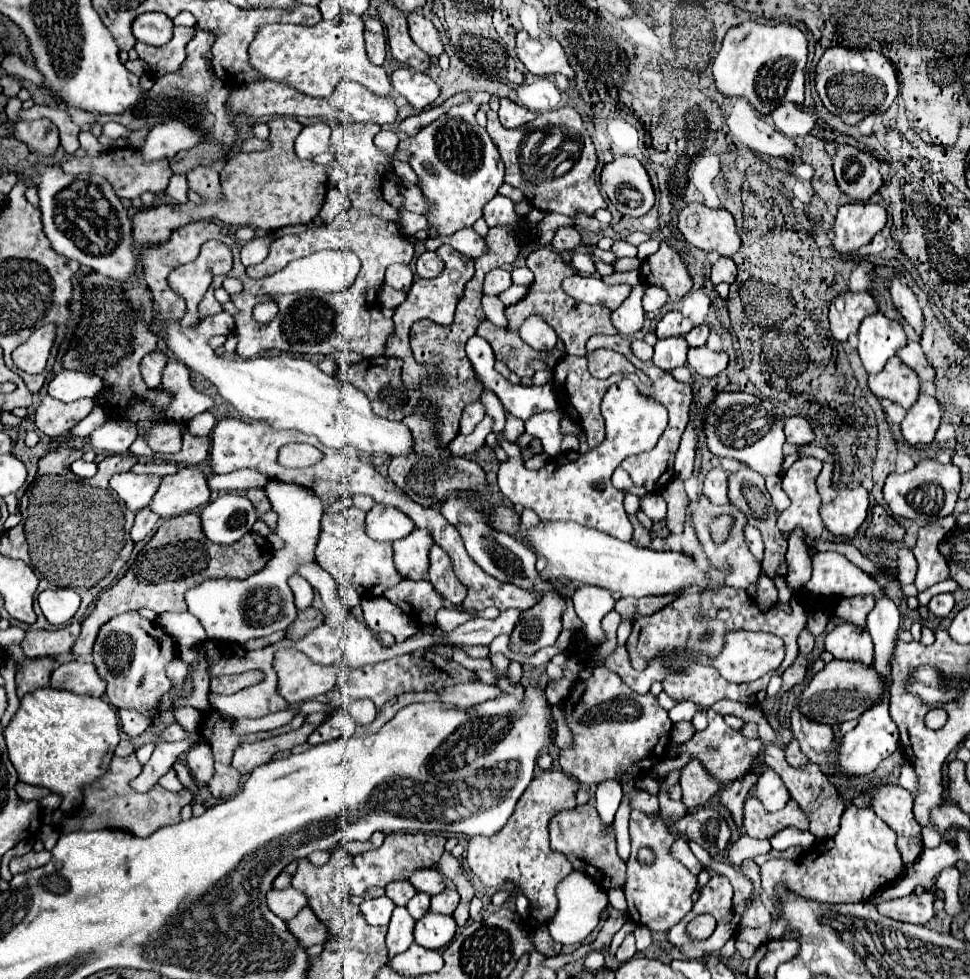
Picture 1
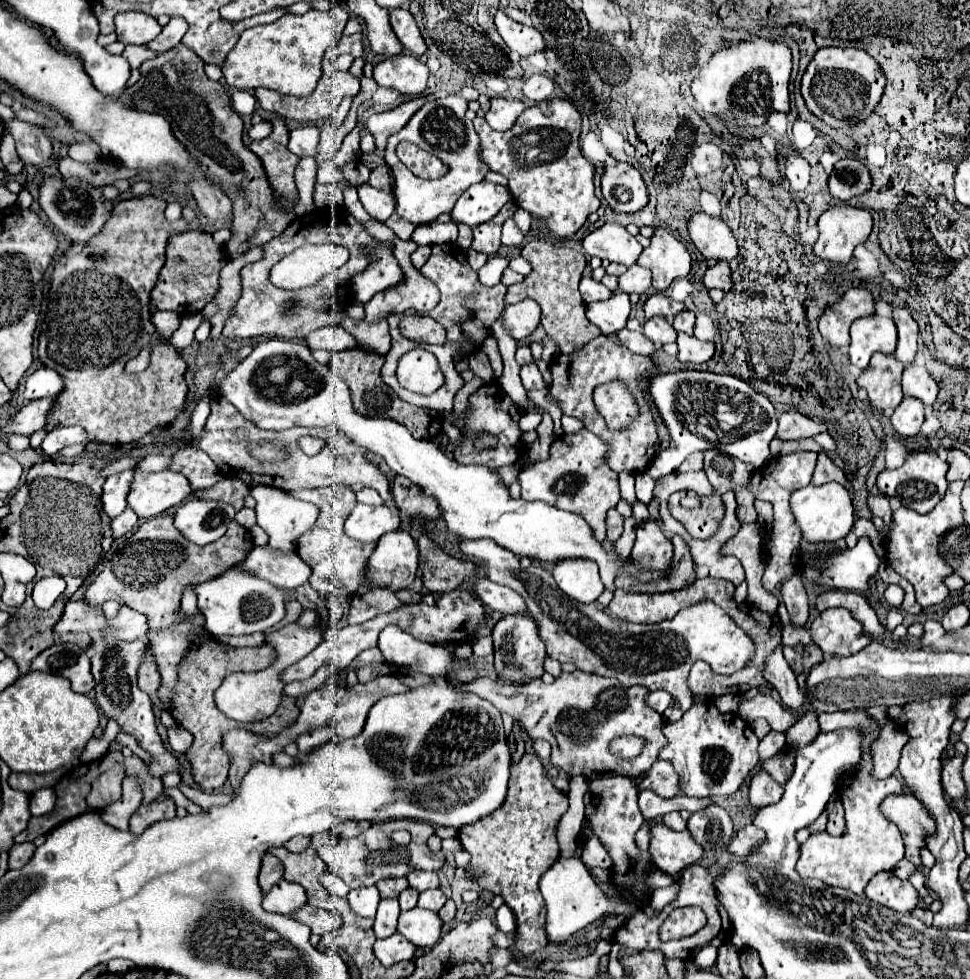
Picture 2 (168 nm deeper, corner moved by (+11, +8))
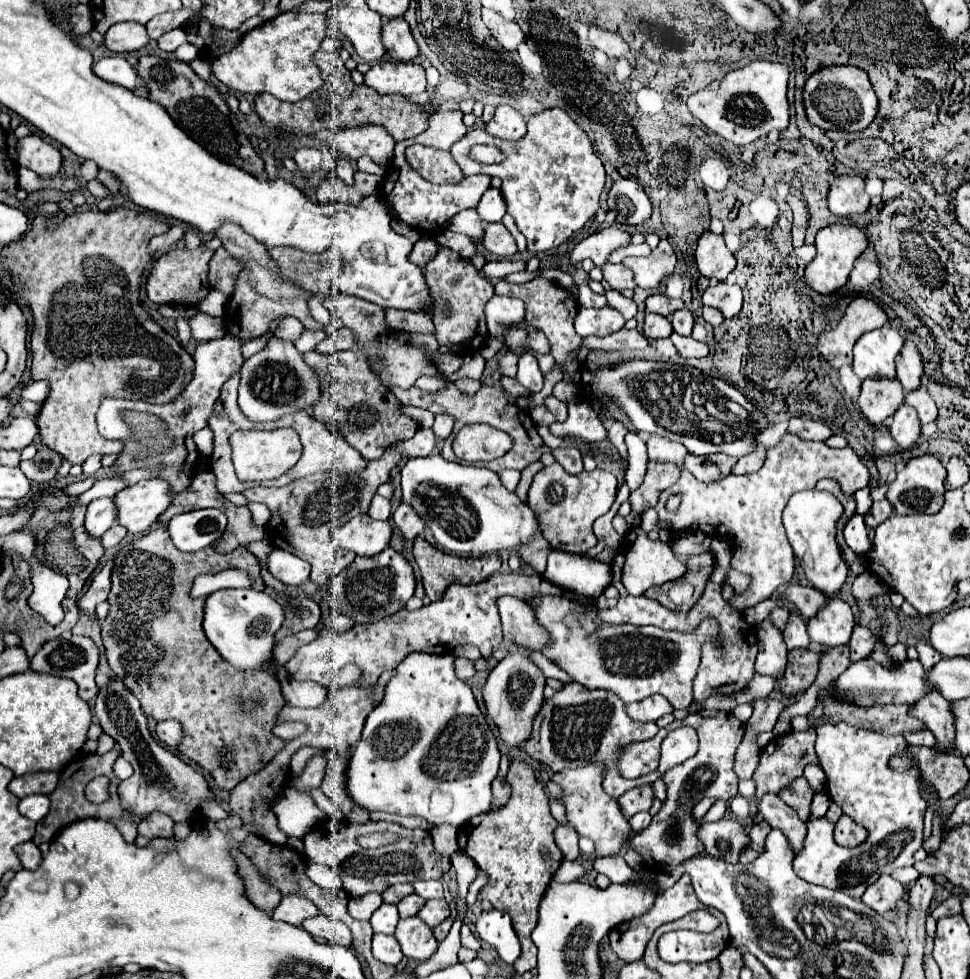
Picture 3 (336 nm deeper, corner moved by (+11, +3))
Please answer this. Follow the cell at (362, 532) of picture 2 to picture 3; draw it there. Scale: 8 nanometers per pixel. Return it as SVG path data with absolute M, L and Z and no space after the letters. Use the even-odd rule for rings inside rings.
M357 515L335 531L337 543L361 557L371 557L381 553L391 539L391 523L375 521L369 515Z

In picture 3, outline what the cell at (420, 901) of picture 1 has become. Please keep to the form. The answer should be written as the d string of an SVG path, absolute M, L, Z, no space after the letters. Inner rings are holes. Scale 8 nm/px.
M407 895L407 897L403 897L399 903L397 903L397 907L399 907L399 913L401 913L401 917L413 917L413 915L417 915L417 911L423 907L423 899L419 897L419 895Z

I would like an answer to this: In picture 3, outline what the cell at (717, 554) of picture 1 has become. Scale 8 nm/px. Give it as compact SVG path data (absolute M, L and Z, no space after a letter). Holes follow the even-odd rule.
M785 435L775 447L767 451L763 467L753 475L741 475L741 477L729 475L717 483L701 483L687 469L683 469L681 479L663 491L659 503L655 505L655 511L659 513L661 521L669 523L673 535L681 535L685 531L701 531L705 535L719 535L719 537L727 535L727 539L735 547L733 567L753 577L745 597L739 597L741 603L733 603L735 609L743 611L747 607L757 605L759 601L769 599L775 589L791 581L795 573L795 553L789 541L785 539L781 511L793 493L803 489L813 489L815 483L823 477L837 479L845 493L853 493L861 487L867 487L869 483L869 471L857 459L851 447L829 449L825 443L807 443L795 435ZM675 493L681 493L685 501L689 501L691 515L697 521L683 519L683 501L679 511L671 513L671 517L667 519L669 511L665 509L665 501L669 495ZM763 505L771 507L771 511L767 511Z

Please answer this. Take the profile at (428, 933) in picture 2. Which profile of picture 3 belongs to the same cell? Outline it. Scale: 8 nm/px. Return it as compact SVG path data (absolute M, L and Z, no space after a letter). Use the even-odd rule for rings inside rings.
M407 917L407 919L401 919L397 923L397 931L395 931L395 937L403 949L403 955L405 957L411 957L411 959L429 959L439 943L437 939L433 937L433 929L427 927L427 923L423 923L419 917Z

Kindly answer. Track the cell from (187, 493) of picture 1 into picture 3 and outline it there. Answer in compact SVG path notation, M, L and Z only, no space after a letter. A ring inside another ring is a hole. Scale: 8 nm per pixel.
M165 479L139 481L115 495L117 523L127 527L133 535L145 533L171 505L171 501L173 491Z

